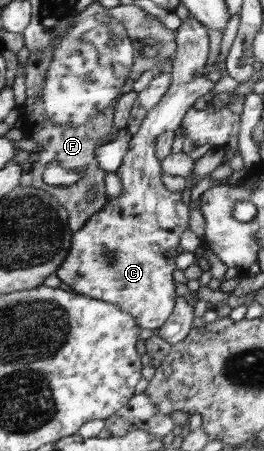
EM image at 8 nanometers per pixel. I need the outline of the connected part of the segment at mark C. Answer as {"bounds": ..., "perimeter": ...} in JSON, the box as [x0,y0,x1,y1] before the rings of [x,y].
{"bounds":[57,16,215,331],"perimeter":[[[194,16],[188,19],[176,30],[176,52],[170,58],[172,62],[172,84],[161,101],[150,110],[148,116],[142,121],[140,129],[130,139],[128,152],[124,156],[122,166],[116,170],[116,174],[122,182],[120,197],[109,198],[109,202],[100,212],[94,214],[82,228],[82,231],[73,234],[71,250],[64,264],[59,267],[57,275],[62,283],[72,288],[77,294],[90,295],[90,298],[102,299],[114,306],[118,306],[122,312],[134,316],[142,328],[156,331],[160,329],[168,316],[172,316],[176,292],[174,292],[175,279],[172,272],[176,270],[178,256],[178,240],[184,230],[188,230],[189,211],[188,205],[182,201],[182,195],[176,191],[170,191],[164,183],[164,170],[161,168],[161,159],[156,155],[157,137],[166,131],[176,131],[181,128],[182,118],[186,112],[193,108],[194,102],[208,94],[215,82],[204,76],[204,68],[209,60],[209,34],[201,22]]]}

